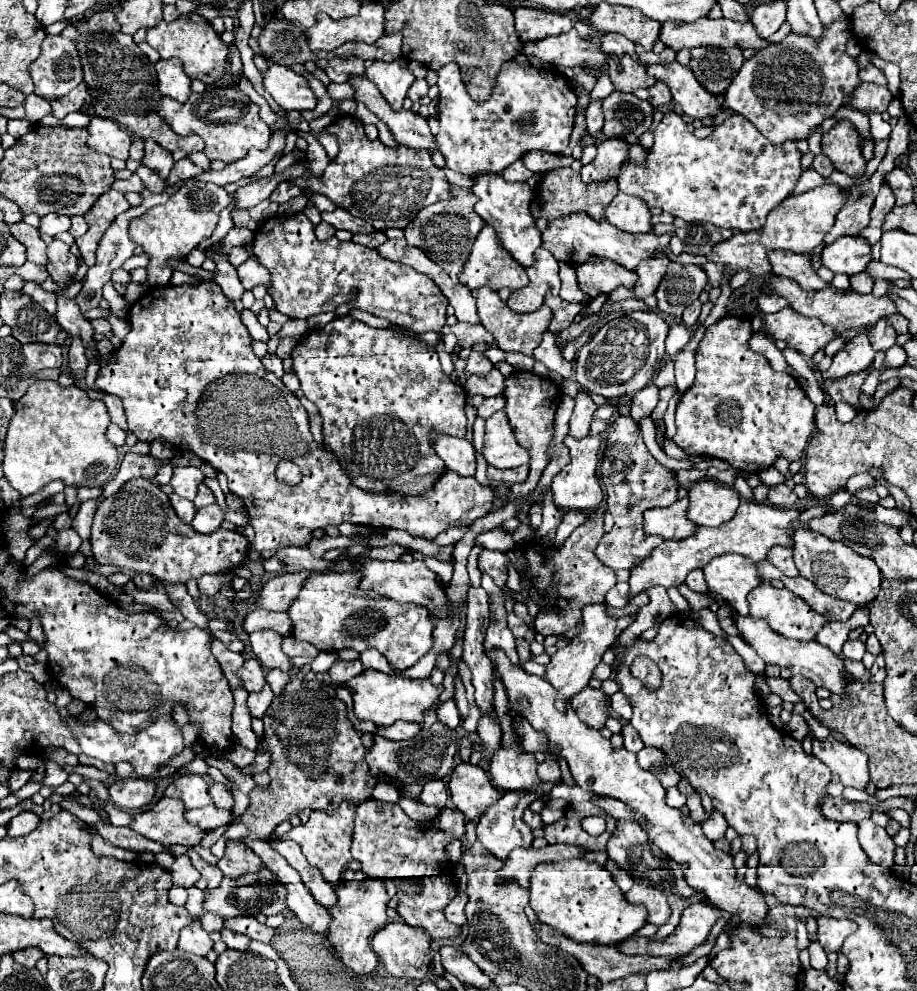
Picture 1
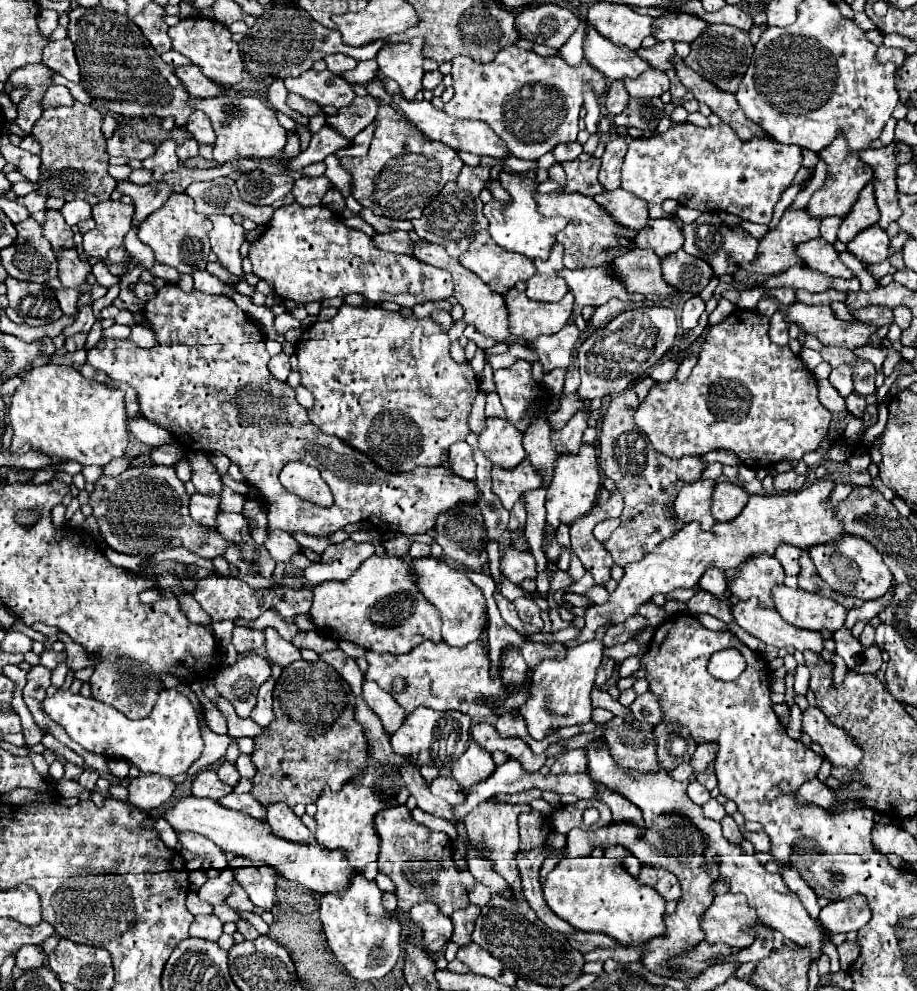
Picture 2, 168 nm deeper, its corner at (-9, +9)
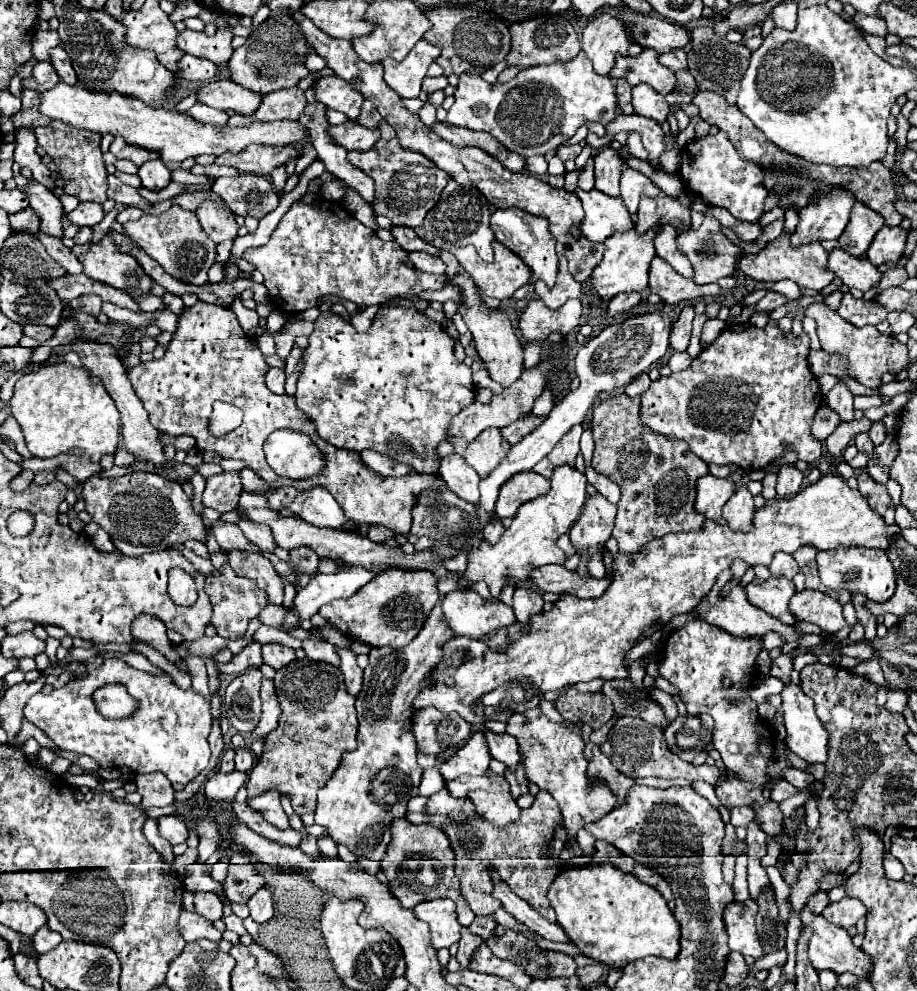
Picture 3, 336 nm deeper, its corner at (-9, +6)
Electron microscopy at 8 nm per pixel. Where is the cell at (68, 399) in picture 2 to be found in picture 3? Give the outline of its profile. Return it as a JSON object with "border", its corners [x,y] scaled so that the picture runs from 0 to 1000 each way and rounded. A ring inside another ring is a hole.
{"border":[[[53,366],[38,376],[25,378],[16,386],[12,417],[27,439],[29,453],[38,461],[80,457],[93,459],[108,467],[112,459],[121,459],[130,451],[130,415],[115,391],[110,391],[108,380],[99,380],[91,370],[80,370],[75,366]]]}

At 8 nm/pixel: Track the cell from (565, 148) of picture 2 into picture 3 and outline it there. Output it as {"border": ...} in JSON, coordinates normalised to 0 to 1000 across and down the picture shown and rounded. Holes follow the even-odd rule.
{"border":[[[614,146],[607,150],[607,158],[618,162],[618,160],[627,160],[634,154],[636,148],[634,146]]]}

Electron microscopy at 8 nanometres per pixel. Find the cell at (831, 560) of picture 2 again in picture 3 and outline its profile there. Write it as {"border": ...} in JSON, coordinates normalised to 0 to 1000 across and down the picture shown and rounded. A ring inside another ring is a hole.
{"border":[[[928,552],[928,554],[913,554],[913,556],[893,556],[891,558],[891,572],[895,588],[908,596],[926,596],[930,600],[941,600],[948,606],[967,606],[976,598],[976,576],[967,558],[961,554],[945,554],[945,552]]]}

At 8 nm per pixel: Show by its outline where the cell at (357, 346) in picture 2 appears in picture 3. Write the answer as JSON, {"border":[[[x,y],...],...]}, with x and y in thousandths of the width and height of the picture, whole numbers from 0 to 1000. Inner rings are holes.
{"border":[[[415,310],[402,330],[402,334],[391,336],[387,334],[387,330],[381,324],[374,324],[372,318],[354,314],[344,322],[344,334],[337,338],[337,348],[330,354],[330,368],[328,368],[328,376],[324,382],[324,397],[322,397],[322,405],[324,411],[344,427],[346,431],[346,439],[350,443],[354,443],[357,447],[372,451],[372,453],[383,453],[383,455],[396,455],[396,453],[407,453],[429,465],[448,469],[450,475],[459,477],[477,477],[479,475],[479,459],[477,459],[477,449],[481,445],[487,445],[487,433],[492,423],[507,413],[511,407],[518,405],[518,388],[514,382],[514,372],[511,370],[503,370],[503,364],[496,362],[494,358],[494,348],[496,344],[483,334],[483,330],[479,326],[474,326],[472,322],[468,322],[466,318],[461,318],[455,312],[442,312],[442,310]]]}

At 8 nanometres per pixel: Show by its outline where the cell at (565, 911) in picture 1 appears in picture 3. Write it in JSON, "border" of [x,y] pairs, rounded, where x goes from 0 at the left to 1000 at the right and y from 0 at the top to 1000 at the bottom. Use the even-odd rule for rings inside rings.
{"border":[[[644,871],[612,879],[597,905],[607,921],[607,931],[621,948],[636,964],[660,974],[682,976],[708,964],[736,968],[740,962],[740,931],[721,901],[666,871]]]}

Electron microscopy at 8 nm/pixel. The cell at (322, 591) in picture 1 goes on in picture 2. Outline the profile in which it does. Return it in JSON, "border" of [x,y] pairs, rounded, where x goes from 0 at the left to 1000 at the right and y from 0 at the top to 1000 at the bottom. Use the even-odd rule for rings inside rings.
{"border":[[[405,561],[400,563],[391,575],[374,585],[374,587],[352,587],[341,593],[341,614],[337,618],[344,634],[348,640],[361,646],[381,646],[398,656],[407,656],[411,660],[442,660],[455,650],[463,646],[481,648],[481,620],[472,609],[463,605],[459,595],[455,593],[455,579],[450,577],[448,569],[439,563],[415,563]]]}

